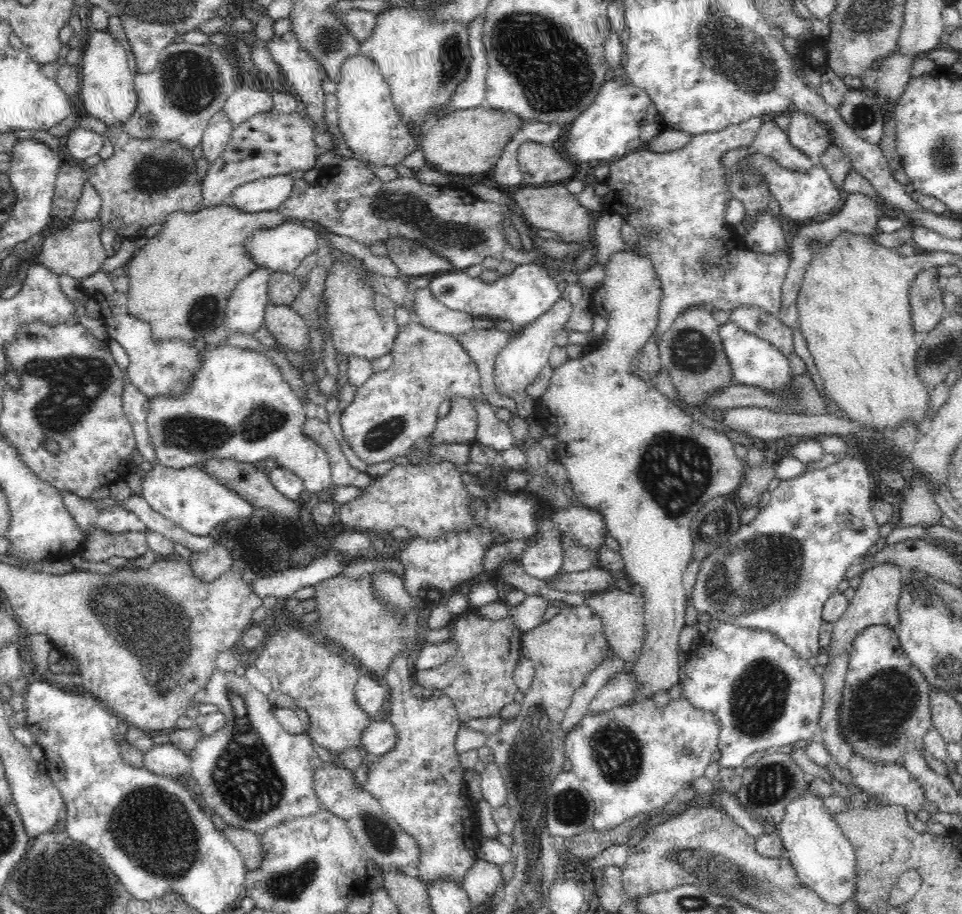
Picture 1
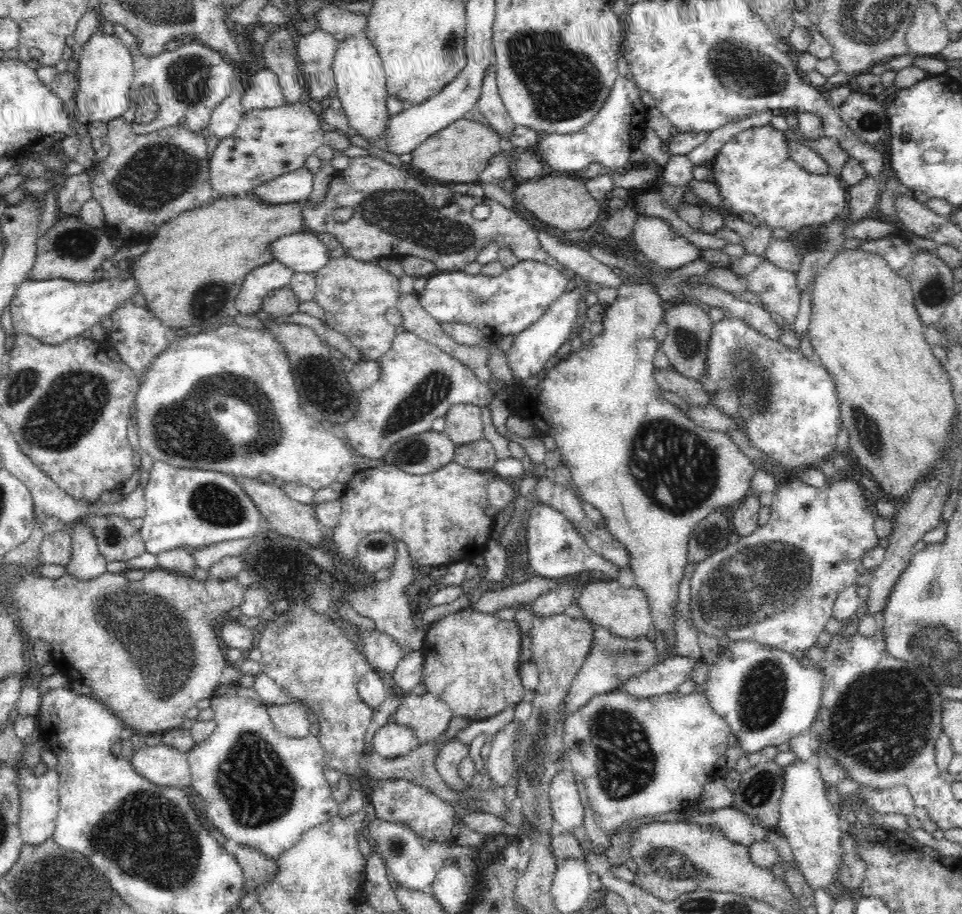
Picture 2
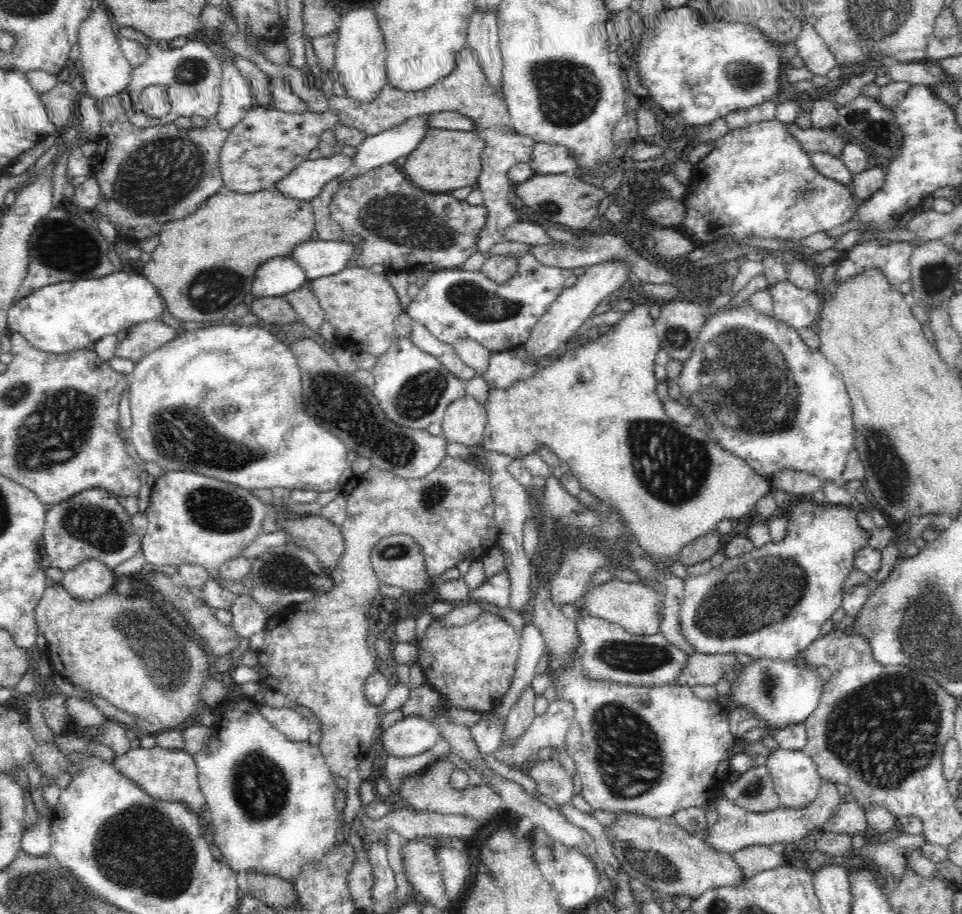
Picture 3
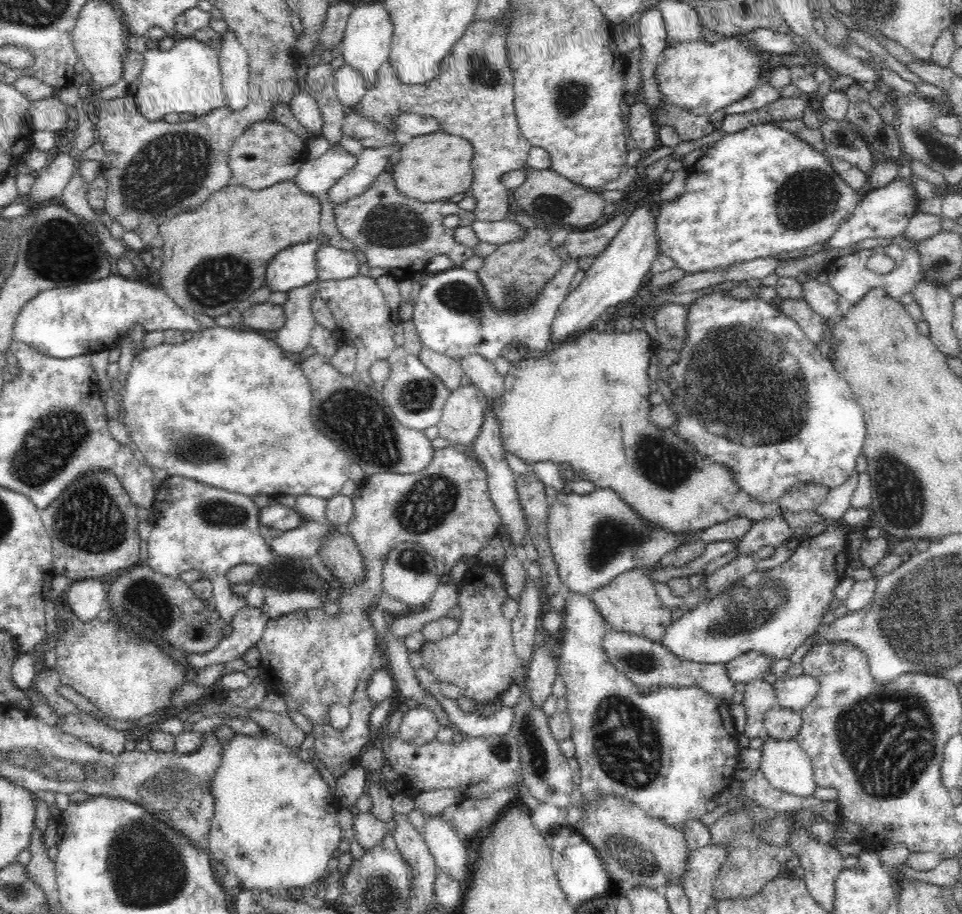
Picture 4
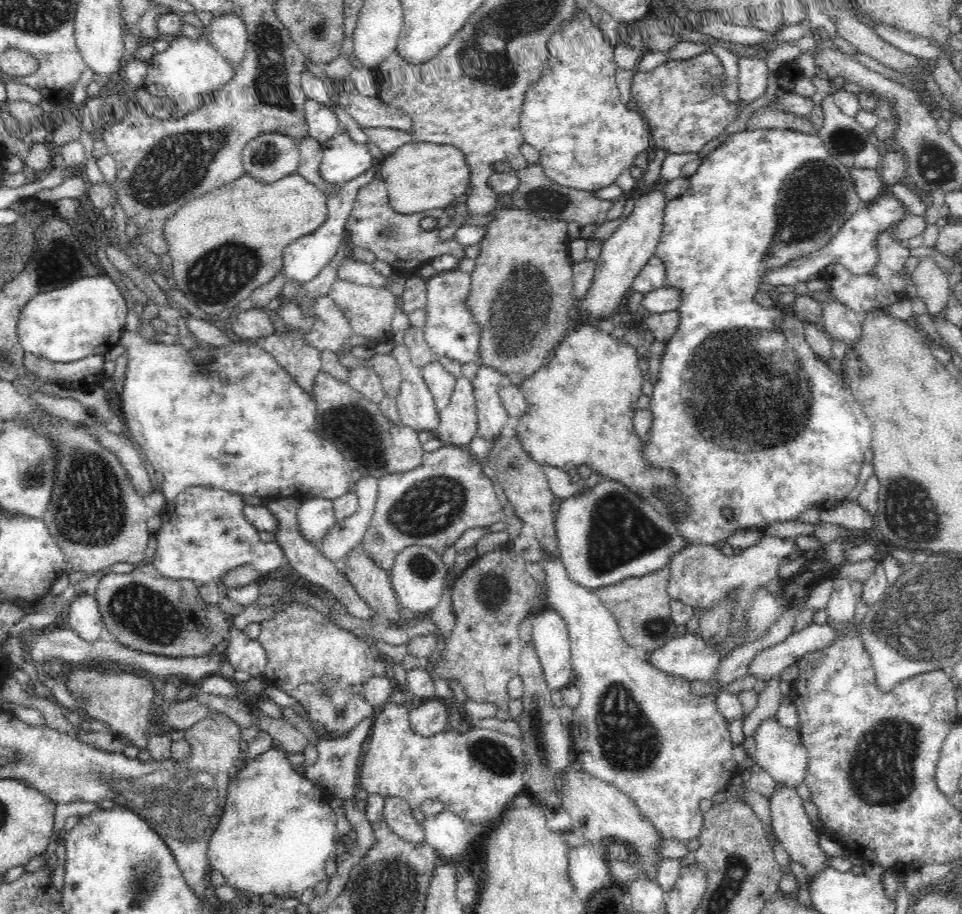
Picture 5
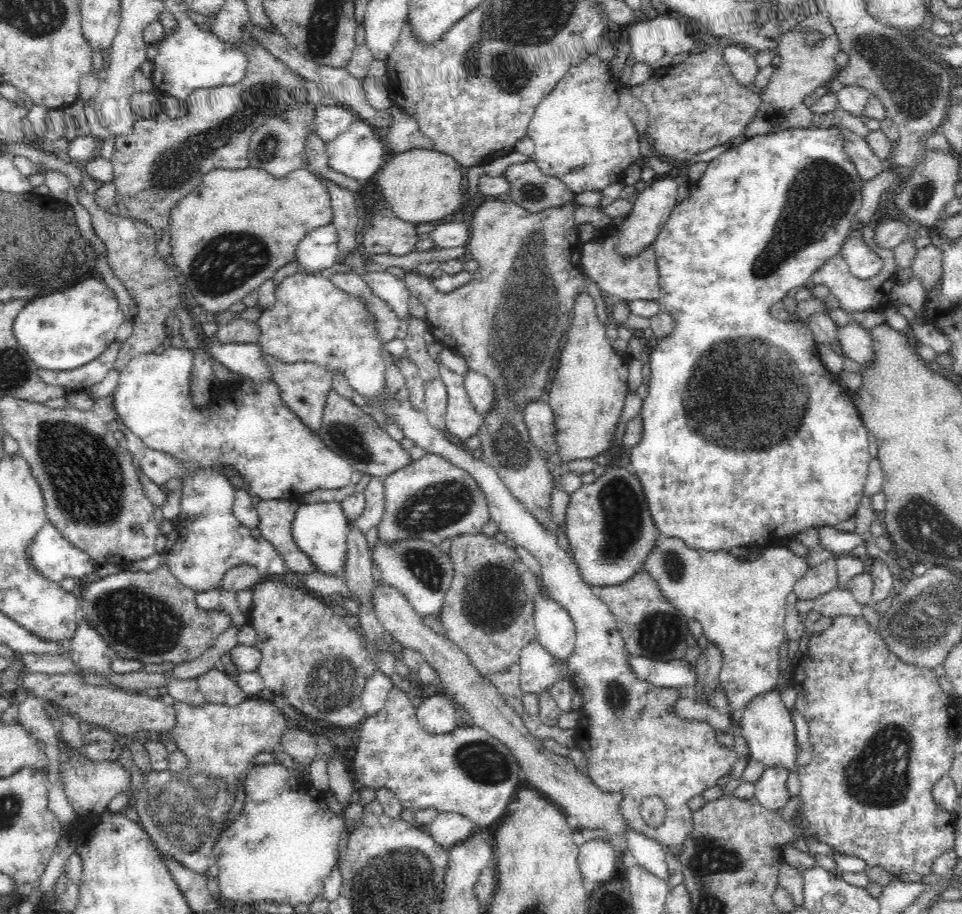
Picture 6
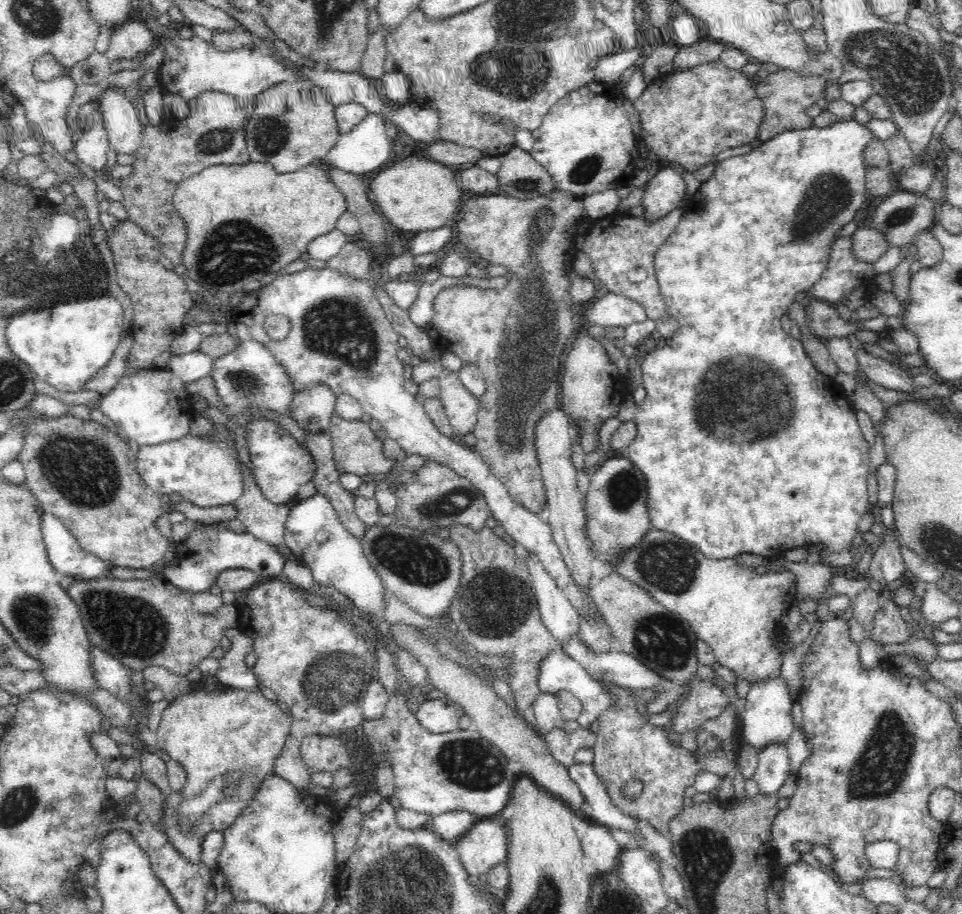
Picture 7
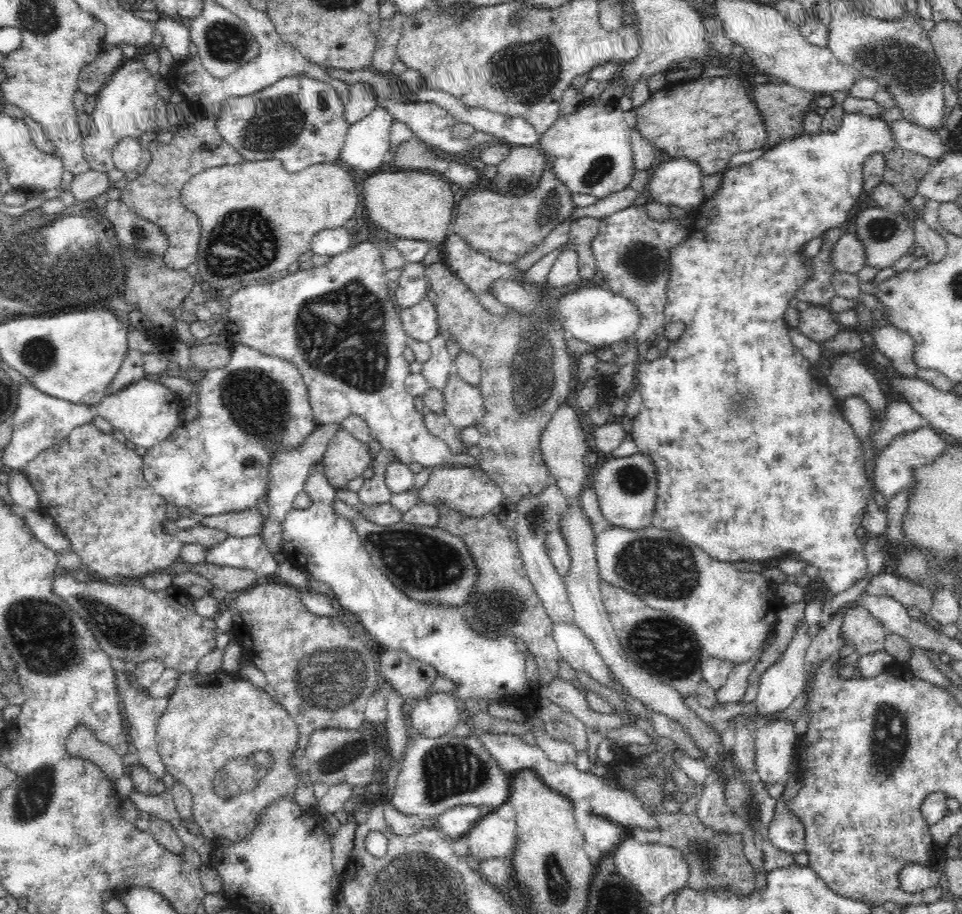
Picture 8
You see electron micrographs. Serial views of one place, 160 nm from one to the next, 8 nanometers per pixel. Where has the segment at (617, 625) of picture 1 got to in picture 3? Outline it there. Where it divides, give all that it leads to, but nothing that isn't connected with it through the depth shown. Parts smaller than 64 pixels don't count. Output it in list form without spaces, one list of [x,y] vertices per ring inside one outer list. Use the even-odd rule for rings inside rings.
[[[612,578],[602,584],[589,587],[579,605],[589,616],[618,625],[623,630],[640,636],[658,634],[661,630],[663,605],[659,603],[660,594],[653,592],[652,585],[642,586],[641,581],[626,582]]]

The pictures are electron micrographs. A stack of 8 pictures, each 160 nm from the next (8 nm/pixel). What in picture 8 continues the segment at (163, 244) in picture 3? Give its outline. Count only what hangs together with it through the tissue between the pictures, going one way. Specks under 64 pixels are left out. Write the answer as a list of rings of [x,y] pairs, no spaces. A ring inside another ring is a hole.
[[[268,159],[259,161],[244,161],[242,164],[235,164],[232,166],[218,166],[214,168],[208,168],[195,174],[182,188],[180,194],[180,201],[182,205],[189,211],[192,211],[200,221],[200,246],[198,246],[198,256],[196,258],[197,265],[197,278],[200,279],[207,289],[223,289],[233,288],[234,291],[248,286],[248,282],[252,280],[269,279],[275,276],[282,270],[287,270],[288,266],[293,262],[298,261],[299,256],[306,250],[310,249],[310,242],[313,236],[321,230],[327,228],[340,228],[344,227],[346,220],[350,220],[356,212],[356,206],[358,206],[358,188],[356,188],[356,182],[352,180],[350,172],[346,170],[346,166],[338,161],[334,163],[322,163],[306,167],[304,170],[298,172],[298,174],[290,174],[282,168],[282,162],[278,159]]]

